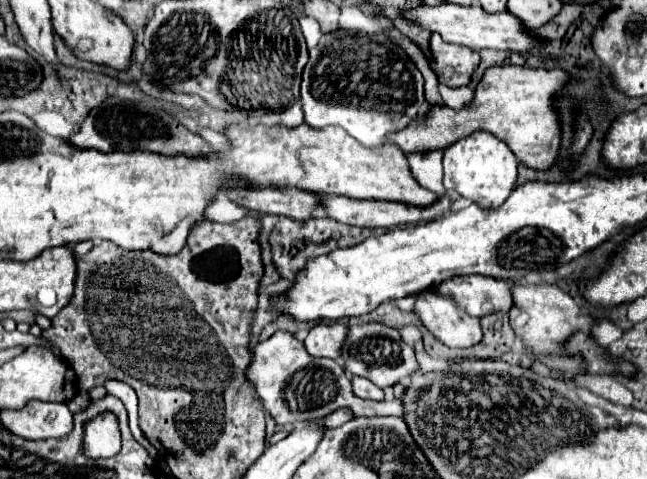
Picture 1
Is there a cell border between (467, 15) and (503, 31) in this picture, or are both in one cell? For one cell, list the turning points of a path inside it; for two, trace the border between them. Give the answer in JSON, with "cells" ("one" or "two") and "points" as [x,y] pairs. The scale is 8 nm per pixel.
{"cells":"one","points":[[486,34]]}

